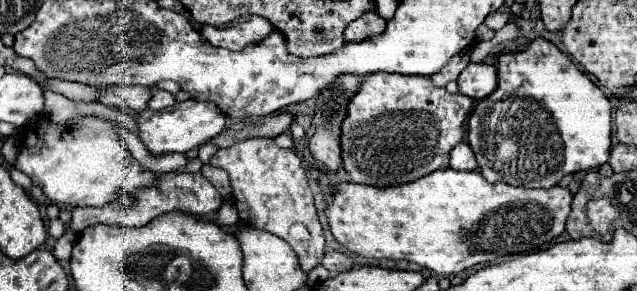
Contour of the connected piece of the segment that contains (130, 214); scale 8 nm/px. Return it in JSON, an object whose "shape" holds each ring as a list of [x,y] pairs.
{"shape":[[[161,173],[157,177],[157,185],[153,189],[147,189],[143,193],[137,193],[135,197],[119,197],[119,201],[105,205],[105,207],[85,207],[85,209],[73,209],[73,221],[67,229],[83,231],[87,227],[105,223],[105,225],[121,225],[121,227],[143,227],[149,221],[153,221],[159,215],[179,211],[195,217],[207,217],[215,213],[221,207],[221,195],[215,191],[215,187],[201,175],[201,173]]]}

